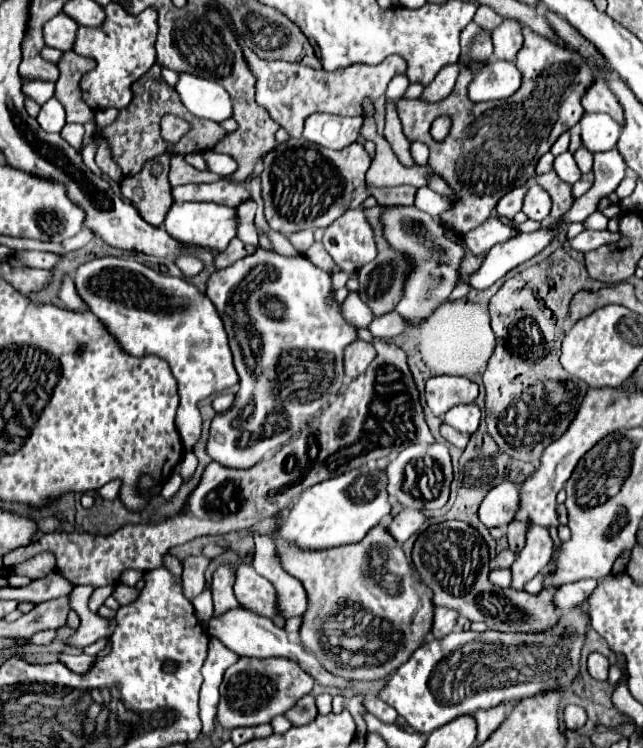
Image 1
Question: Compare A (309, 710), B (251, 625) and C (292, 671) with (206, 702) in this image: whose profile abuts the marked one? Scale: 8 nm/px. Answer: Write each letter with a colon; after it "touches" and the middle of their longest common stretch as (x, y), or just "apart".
A: apart
B: touches (225, 645)
C: touches (219, 689)

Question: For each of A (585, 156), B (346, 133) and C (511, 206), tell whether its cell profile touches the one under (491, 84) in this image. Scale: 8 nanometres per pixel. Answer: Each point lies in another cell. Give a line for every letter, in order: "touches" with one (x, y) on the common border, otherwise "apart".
A: apart
B: apart
C: apart

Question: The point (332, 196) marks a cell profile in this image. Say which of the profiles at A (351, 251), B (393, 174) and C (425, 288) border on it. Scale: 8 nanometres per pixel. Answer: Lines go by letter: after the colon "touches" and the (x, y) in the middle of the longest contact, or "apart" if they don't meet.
A: touches (342, 214)
B: touches (383, 186)
C: touches (397, 204)

